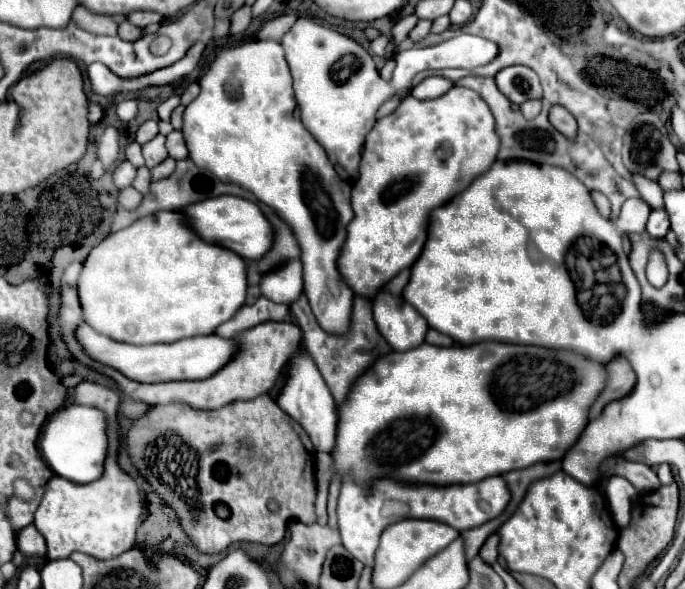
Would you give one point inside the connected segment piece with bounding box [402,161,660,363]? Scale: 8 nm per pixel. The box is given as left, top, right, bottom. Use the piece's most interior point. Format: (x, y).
(488, 272)

